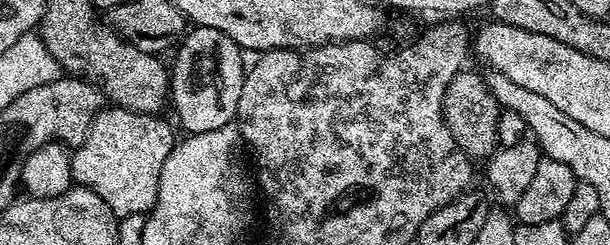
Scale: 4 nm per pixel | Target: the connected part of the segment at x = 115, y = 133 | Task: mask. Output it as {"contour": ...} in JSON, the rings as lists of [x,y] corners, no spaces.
{"contour":[[[112,105],[102,109],[93,119],[91,129],[81,142],[81,146],[72,152],[74,184],[99,193],[99,197],[107,201],[107,209],[111,209],[111,213],[118,217],[145,215],[152,211],[159,193],[159,173],[163,173],[163,161],[167,161],[175,142],[174,124],[172,122],[169,124],[167,120],[161,118],[165,117],[160,114],[135,113]]]}

